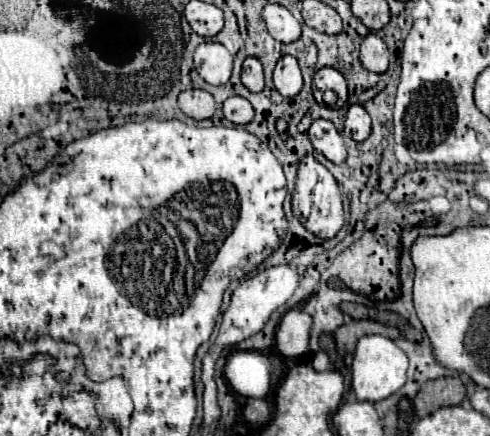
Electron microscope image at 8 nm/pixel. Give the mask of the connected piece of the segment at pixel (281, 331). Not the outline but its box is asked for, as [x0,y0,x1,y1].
[276,309,312,357]

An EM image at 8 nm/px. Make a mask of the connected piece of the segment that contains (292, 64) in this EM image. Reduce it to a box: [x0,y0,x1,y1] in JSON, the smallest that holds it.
[274,55,302,97]

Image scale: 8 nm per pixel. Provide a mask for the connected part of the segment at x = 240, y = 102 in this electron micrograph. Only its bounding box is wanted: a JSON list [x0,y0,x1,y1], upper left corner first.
[224,97,254,125]

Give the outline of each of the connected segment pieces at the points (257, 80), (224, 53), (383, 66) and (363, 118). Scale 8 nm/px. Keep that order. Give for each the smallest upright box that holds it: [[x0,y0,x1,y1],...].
[[242,57,264,91],[194,41,232,85],[360,33,390,73],[344,105,370,141]]

